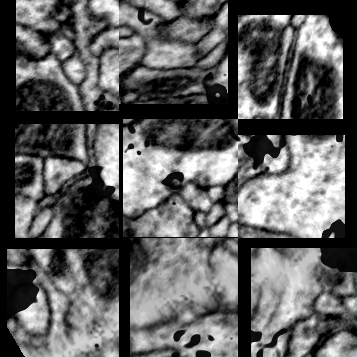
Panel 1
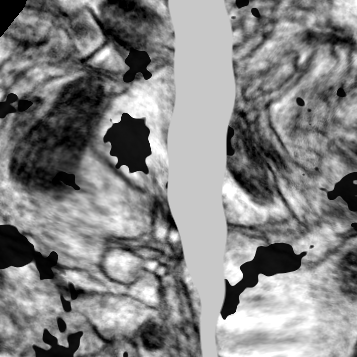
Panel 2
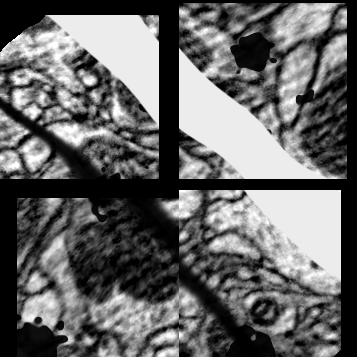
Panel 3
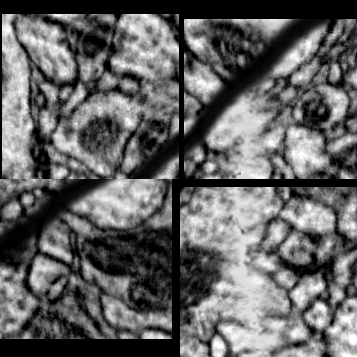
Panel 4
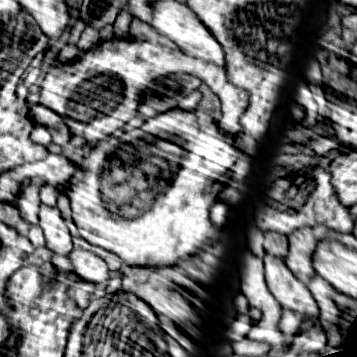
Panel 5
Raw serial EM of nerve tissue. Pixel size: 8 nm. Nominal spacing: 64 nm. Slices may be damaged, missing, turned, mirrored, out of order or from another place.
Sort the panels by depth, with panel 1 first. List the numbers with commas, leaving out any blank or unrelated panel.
1, 2, 4, 3, 5

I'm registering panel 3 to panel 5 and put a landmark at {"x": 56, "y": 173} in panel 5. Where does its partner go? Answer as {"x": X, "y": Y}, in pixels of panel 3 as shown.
{"x": 67, "y": 99}

